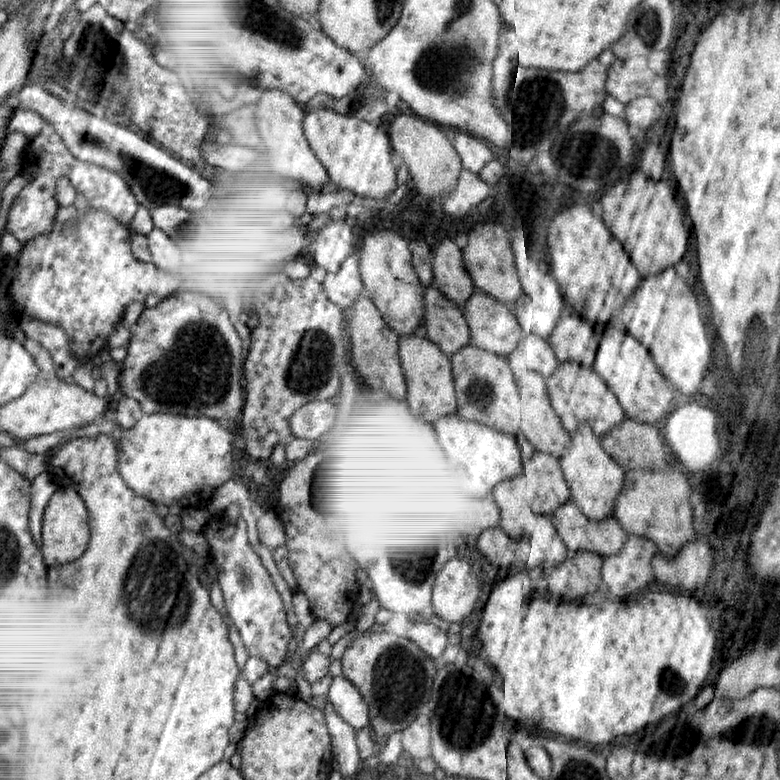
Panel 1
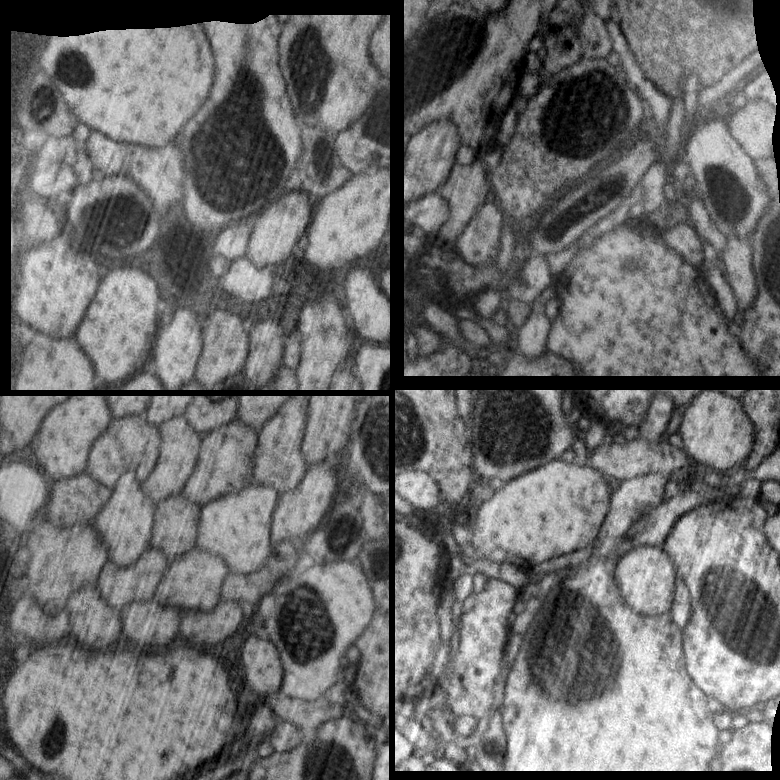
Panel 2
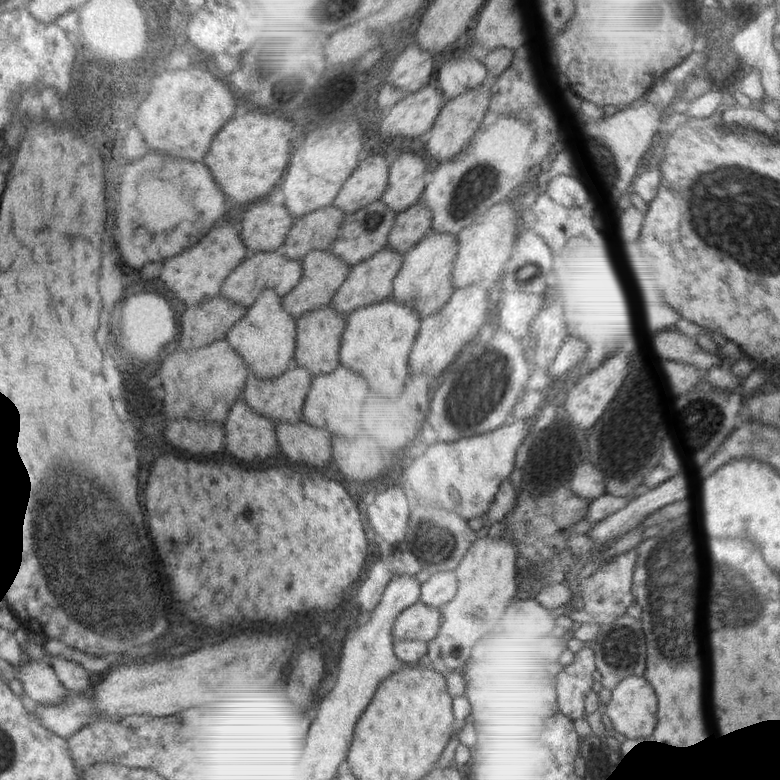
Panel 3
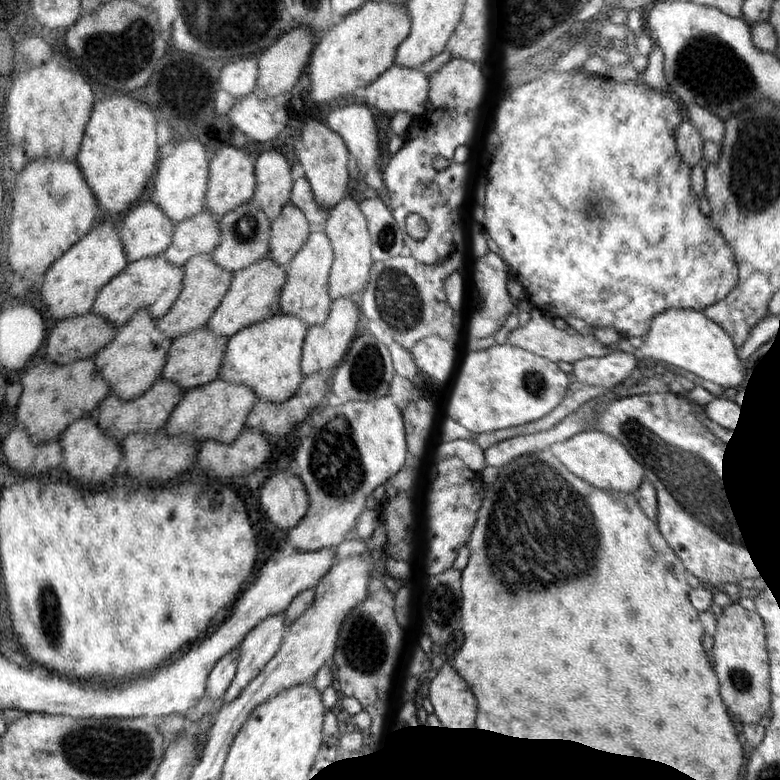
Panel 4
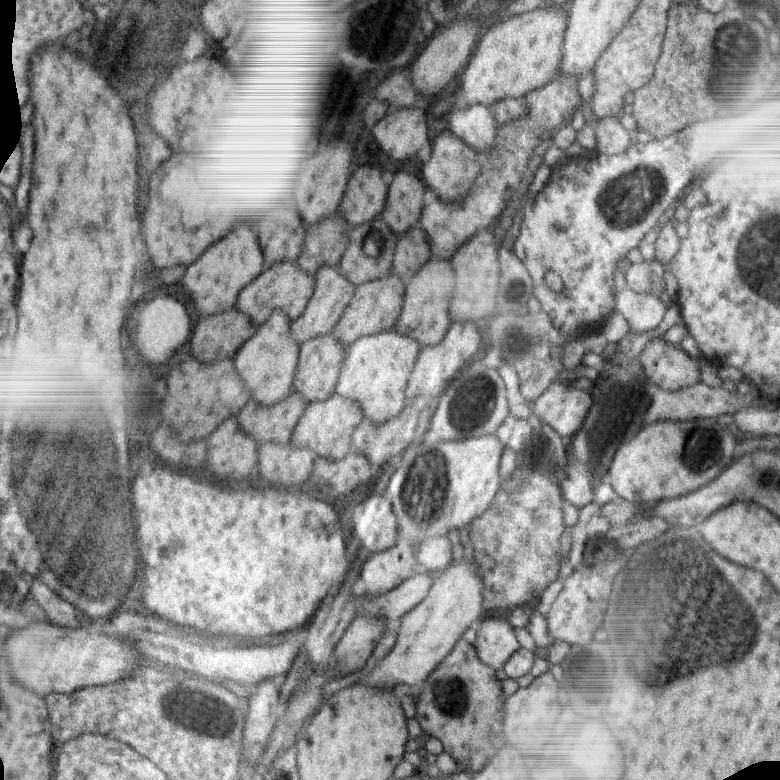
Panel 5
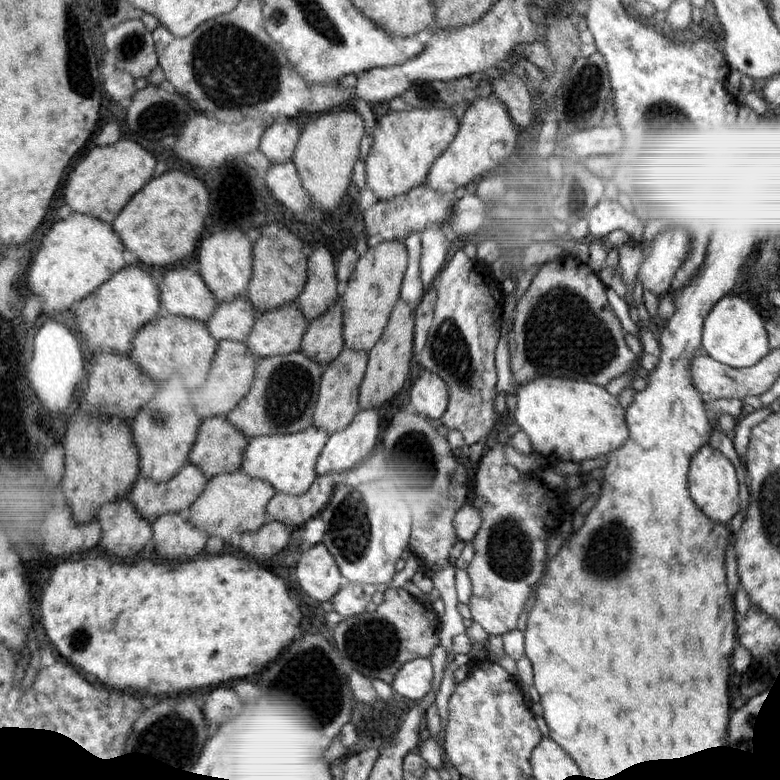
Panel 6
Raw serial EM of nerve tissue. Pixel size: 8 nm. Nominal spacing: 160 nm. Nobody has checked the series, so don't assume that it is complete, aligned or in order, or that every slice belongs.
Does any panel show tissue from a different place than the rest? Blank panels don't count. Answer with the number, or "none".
none

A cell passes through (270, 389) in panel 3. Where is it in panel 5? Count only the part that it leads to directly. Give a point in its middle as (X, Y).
(264, 424)

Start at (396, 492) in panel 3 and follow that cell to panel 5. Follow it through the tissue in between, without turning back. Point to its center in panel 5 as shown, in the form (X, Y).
(374, 523)

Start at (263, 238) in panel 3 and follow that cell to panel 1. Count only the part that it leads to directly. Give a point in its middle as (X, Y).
(572, 341)

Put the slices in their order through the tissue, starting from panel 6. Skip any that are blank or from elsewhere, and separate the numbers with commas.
6, 1, 2, 4, 5, 3

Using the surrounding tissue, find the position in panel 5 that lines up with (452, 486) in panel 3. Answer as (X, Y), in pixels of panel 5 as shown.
(450, 472)

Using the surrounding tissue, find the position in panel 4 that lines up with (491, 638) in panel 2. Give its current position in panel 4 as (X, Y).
(456, 497)

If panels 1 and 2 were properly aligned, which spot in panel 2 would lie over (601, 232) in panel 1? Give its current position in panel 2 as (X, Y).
(98, 314)

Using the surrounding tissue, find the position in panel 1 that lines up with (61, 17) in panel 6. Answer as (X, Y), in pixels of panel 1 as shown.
(708, 49)

